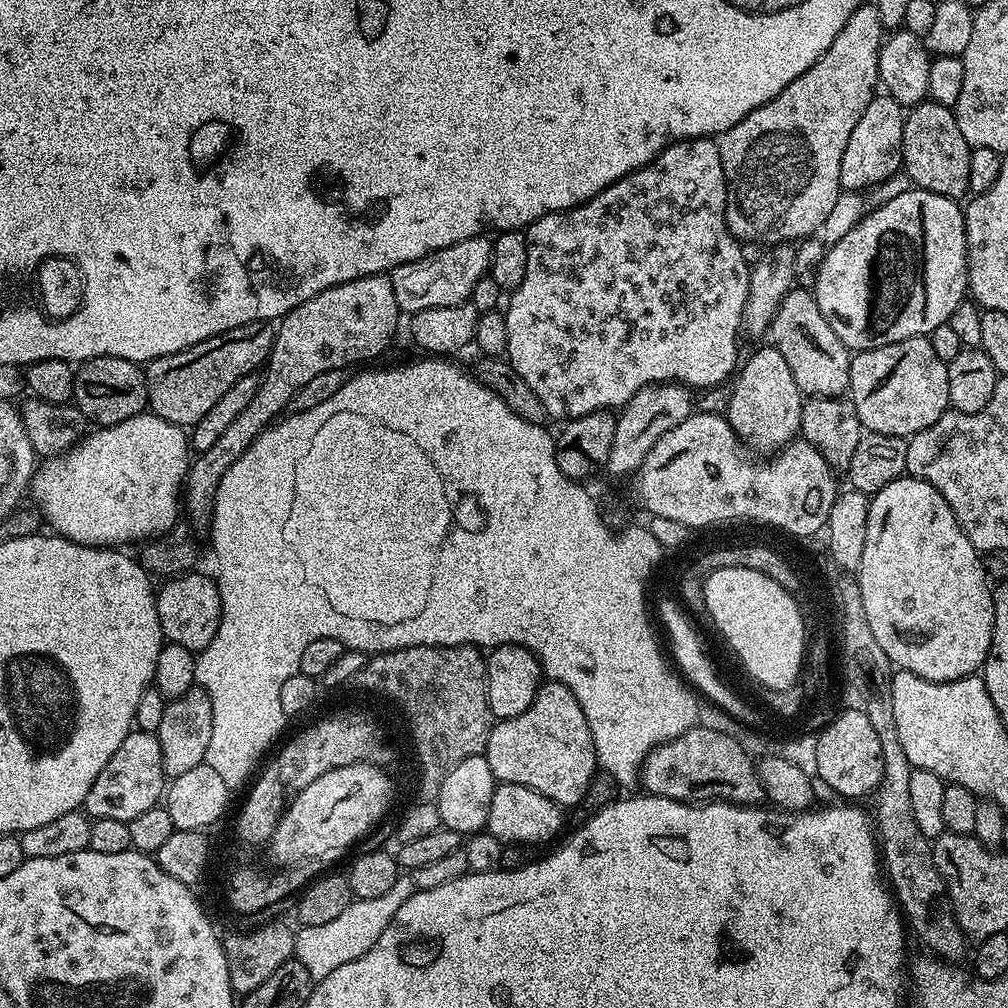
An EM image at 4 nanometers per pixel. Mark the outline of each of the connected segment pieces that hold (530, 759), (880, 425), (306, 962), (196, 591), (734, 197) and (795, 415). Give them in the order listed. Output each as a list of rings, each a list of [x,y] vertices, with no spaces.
[[[555,682],[541,683],[536,697],[522,714],[509,720],[496,720],[482,754],[490,762],[497,781],[521,784],[561,806],[579,800],[581,803],[598,772],[586,714],[572,691]]]
[[[928,336],[890,342],[852,356],[848,392],[865,433],[911,438],[926,430],[926,426],[934,426],[934,422],[949,411],[948,365],[934,354],[934,346]]]
[[[401,874],[394,886],[390,886],[390,890],[386,890],[386,894],[379,898],[353,899],[352,904],[346,906],[342,914],[338,914],[338,918],[325,922],[321,928],[301,927],[296,932],[295,959],[300,960],[302,966],[306,966],[313,981],[325,980],[330,974],[334,974],[334,970],[338,970],[338,966],[346,966],[346,962],[362,958],[362,954],[366,954],[370,946],[374,946],[374,942],[382,938],[382,930],[390,926],[390,918],[398,914],[402,902],[411,898],[413,891],[411,875]]]
[[[199,570],[185,572],[165,579],[156,592],[158,622],[164,631],[164,639],[169,644],[186,646],[193,654],[200,654],[203,648],[212,644],[212,639],[222,631],[220,623],[220,585],[211,575],[203,576]]]
[[[866,2],[850,14],[850,22],[846,22],[838,38],[830,42],[830,50],[826,50],[806,74],[794,78],[782,94],[746,114],[746,118],[730,126],[730,130],[720,133],[722,170],[728,183],[726,226],[731,236],[763,246],[792,244],[814,235],[827,220],[833,219],[836,203],[842,195],[842,154],[846,154],[846,142],[850,142],[858,118],[862,118],[866,106],[870,106],[872,97],[877,95],[878,54],[885,35],[875,3]]]
[[[765,346],[746,360],[735,373],[736,385],[727,393],[726,419],[745,448],[756,454],[775,454],[797,439],[802,393],[777,348]]]

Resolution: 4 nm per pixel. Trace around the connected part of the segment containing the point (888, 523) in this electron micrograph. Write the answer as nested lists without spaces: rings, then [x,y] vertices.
[[[907,474],[899,476],[894,482],[882,486],[868,501],[868,517],[866,518],[866,542],[862,546],[862,562],[858,569],[858,579],[860,581],[860,593],[862,594],[862,606],[866,610],[866,622],[870,622],[870,634],[878,638],[878,646],[886,650],[888,659],[892,661],[897,669],[912,672],[915,676],[921,676],[927,680],[932,680],[935,684],[950,682],[951,680],[961,680],[963,676],[971,676],[979,673],[984,666],[984,659],[988,656],[988,651],[992,645],[992,627],[994,626],[994,606],[992,605],[993,589],[988,588],[989,573],[986,571],[985,561],[981,553],[976,551],[975,546],[966,538],[962,526],[954,518],[954,512],[930,486],[930,482],[918,479],[917,476]]]

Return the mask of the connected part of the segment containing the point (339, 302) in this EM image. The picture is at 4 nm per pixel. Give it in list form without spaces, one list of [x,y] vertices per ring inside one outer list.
[[[384,274],[360,276],[345,284],[335,284],[287,312],[276,328],[276,337],[260,376],[258,390],[254,398],[250,398],[250,406],[246,406],[246,410],[234,418],[233,424],[216,439],[210,450],[199,453],[189,463],[182,492],[184,512],[187,512],[191,524],[204,529],[209,527],[222,474],[226,474],[226,470],[230,470],[230,466],[234,466],[234,462],[246,454],[257,436],[261,436],[265,428],[285,411],[290,398],[306,382],[326,370],[348,370],[352,368],[351,364],[359,360],[372,360],[382,355],[391,346],[400,319],[402,313],[394,298],[394,286]]]

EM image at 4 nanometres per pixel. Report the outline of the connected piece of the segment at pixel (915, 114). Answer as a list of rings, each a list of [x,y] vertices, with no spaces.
[[[930,99],[907,109],[902,146],[904,147],[902,168],[908,173],[915,187],[953,198],[960,198],[963,192],[969,191],[972,147],[968,145],[966,138],[962,138],[962,130],[958,130],[956,113],[953,109],[935,104]]]

